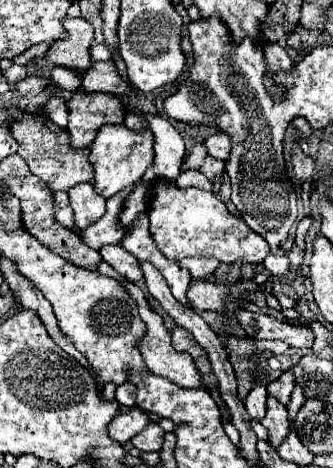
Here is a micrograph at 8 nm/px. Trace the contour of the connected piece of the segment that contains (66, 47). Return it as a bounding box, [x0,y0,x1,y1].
[37,17,93,71]

